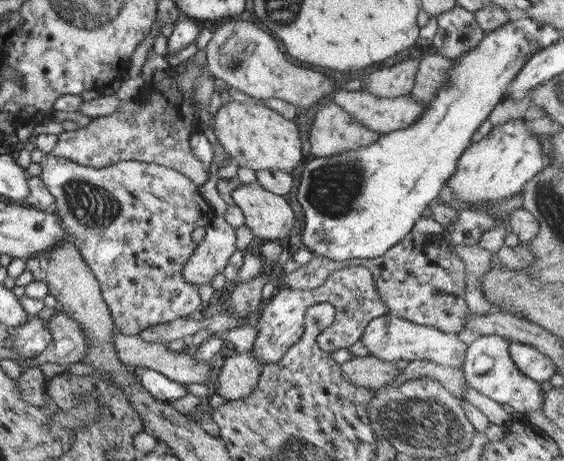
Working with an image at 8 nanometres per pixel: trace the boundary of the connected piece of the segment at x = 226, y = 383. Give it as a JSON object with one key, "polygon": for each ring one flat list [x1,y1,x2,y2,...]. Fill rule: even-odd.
{"polygon":[[251,350,241,354,234,353,218,371,217,380,213,383,214,394,224,398,225,402,244,398,251,393,263,365,264,363,255,359]]}

